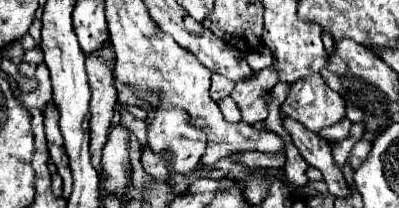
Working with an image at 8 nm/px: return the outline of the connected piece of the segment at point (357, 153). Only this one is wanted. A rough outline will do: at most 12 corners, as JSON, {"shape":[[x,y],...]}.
{"shape":[[366,140],[356,142],[350,150],[352,168],[364,162],[372,144]]}

